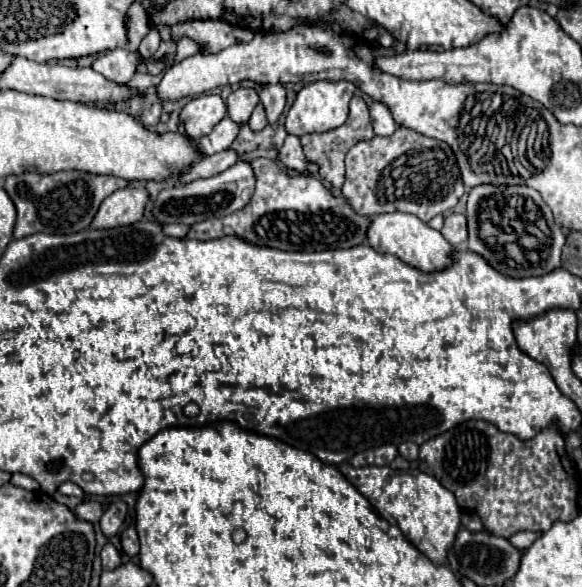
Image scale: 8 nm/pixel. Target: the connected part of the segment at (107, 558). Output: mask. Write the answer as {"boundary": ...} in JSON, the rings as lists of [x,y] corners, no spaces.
{"boundary":[[[107,543],[103,547],[103,551],[101,551],[101,563],[103,563],[105,571],[113,571],[113,569],[117,569],[121,565],[121,555],[119,555],[119,551],[111,543]]]}

